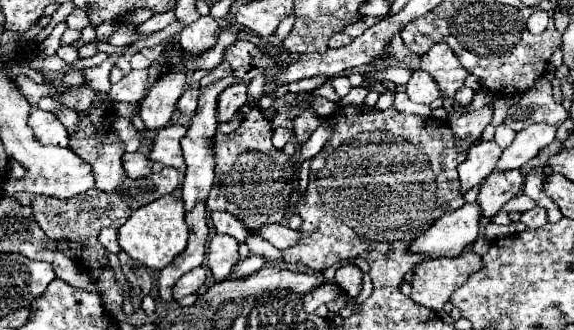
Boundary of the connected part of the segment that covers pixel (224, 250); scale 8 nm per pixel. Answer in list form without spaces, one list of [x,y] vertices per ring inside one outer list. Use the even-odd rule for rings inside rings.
[[[215,234],[209,244],[209,256],[207,256],[207,266],[217,282],[229,278],[233,266],[239,262],[237,254],[237,240],[231,236],[221,236]]]

